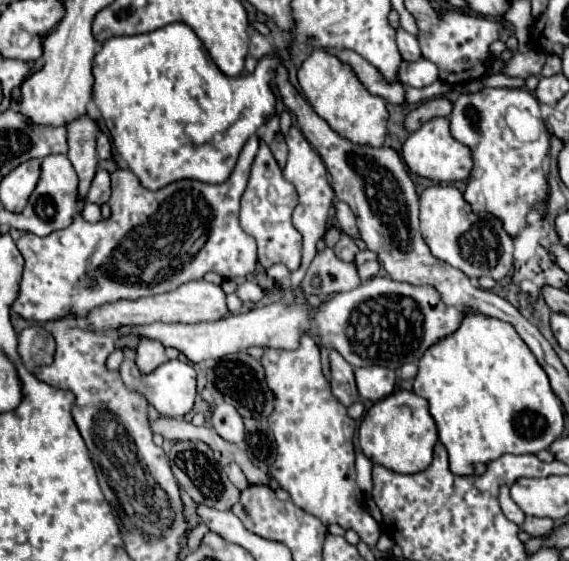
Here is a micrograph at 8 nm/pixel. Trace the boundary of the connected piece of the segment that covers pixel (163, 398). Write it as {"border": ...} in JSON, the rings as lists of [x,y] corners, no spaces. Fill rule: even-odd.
{"border":[[[127,347],[127,349],[123,349],[123,353],[125,353],[125,359],[119,367],[119,375],[131,391],[143,395],[163,417],[185,417],[187,413],[191,413],[193,403],[195,403],[195,369],[191,363],[185,363],[181,359],[173,359],[173,361],[159,365],[151,373],[141,373],[135,363],[133,349]]]}

